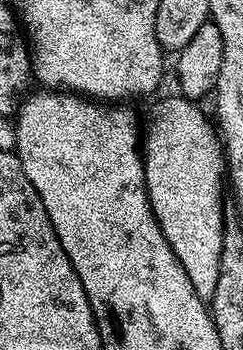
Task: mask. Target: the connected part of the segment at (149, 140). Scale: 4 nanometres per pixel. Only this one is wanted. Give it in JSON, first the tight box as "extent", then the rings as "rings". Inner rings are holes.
{"extent":[143,95,223,299],"rings":[[[174,95],[163,98],[154,107],[153,114],[149,117],[149,129],[147,125],[143,133],[145,186],[151,211],[167,243],[171,243],[171,251],[175,251],[179,263],[187,271],[191,287],[195,287],[200,297],[211,299],[215,295],[215,286],[219,280],[219,251],[223,247],[223,151],[215,140],[215,129],[210,118],[208,121],[204,111],[193,105],[196,104],[190,98]]]}

